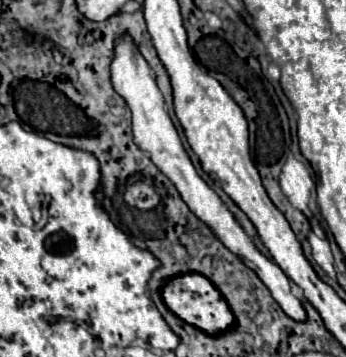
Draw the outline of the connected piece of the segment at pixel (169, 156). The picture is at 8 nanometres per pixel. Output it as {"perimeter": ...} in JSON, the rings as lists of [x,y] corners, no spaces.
{"perimeter":[[[121,37],[117,41],[117,47],[115,47],[115,59],[113,59],[113,65],[111,65],[111,79],[113,79],[113,87],[115,91],[127,101],[129,109],[131,109],[131,115],[133,115],[133,137],[135,137],[135,145],[149,155],[149,159],[173,181],[173,185],[177,187],[181,199],[187,203],[187,207],[197,215],[199,221],[203,221],[211,233],[231,251],[235,253],[249,269],[253,269],[259,279],[269,287],[273,299],[281,305],[281,309],[301,321],[305,319],[305,311],[303,311],[303,305],[297,297],[291,295],[291,289],[289,289],[289,279],[287,275],[279,269],[279,265],[275,261],[269,261],[253,243],[253,239],[245,233],[245,229],[239,225],[239,221],[235,219],[235,215],[225,207],[225,203],[221,201],[219,195],[211,195],[215,193],[201,177],[199,173],[195,171],[189,155],[185,153],[183,149],[183,143],[177,135],[177,129],[165,109],[165,101],[163,101],[163,95],[155,83],[155,77],[153,77],[153,71],[149,69],[149,65],[145,63],[145,59],[141,57],[141,53],[137,51],[137,47],[133,47],[133,39],[129,37]]]}

